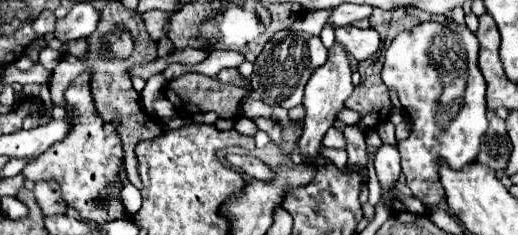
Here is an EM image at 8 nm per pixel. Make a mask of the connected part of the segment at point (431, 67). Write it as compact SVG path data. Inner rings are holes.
M447 16L445 24L425 22L413 30L401 32L385 52L381 78L387 88L395 88L399 92L401 106L413 124L411 136L399 142L401 168L407 178L407 186L427 208L437 206L445 198L437 174L437 160L443 158L451 168L461 170L477 160L479 140L487 130L485 78L477 66L477 52L477 36L465 24L457 24L451 16ZM455 62L465 62L465 66L457 68ZM443 72L463 72L459 76L467 82L463 96L453 98L447 104L441 102L445 88L441 80Z

